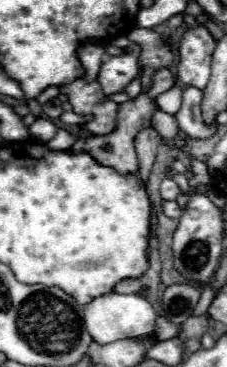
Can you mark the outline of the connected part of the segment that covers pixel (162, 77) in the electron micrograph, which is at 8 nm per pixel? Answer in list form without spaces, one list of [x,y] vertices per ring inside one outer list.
[[[161,67],[161,69],[155,71],[155,75],[153,75],[153,79],[151,79],[151,85],[149,85],[149,89],[147,89],[147,95],[149,95],[151,101],[155,103],[155,99],[157,99],[161,93],[165,93],[165,91],[169,91],[169,89],[173,87],[173,83],[175,83],[175,79],[173,79],[171,69]]]

